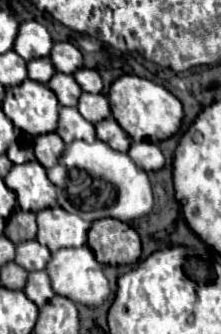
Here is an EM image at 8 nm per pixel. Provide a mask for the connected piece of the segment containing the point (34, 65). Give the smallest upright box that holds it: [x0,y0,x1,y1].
[28,58,54,84]

